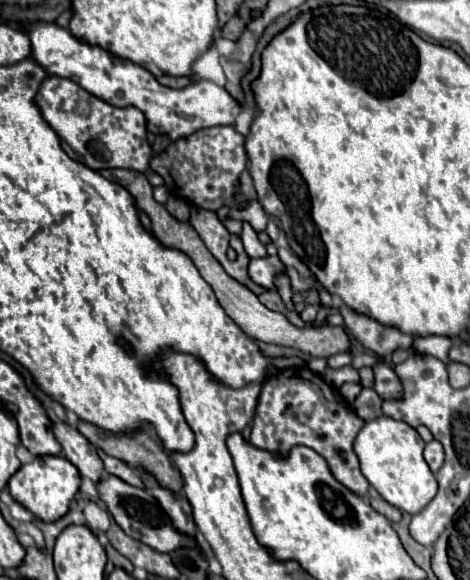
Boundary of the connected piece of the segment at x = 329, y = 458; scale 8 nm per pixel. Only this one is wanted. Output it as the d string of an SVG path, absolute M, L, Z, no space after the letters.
M287 368L281 370L281 374L269 376L261 386L251 428L251 444L281 456L287 456L293 446L307 446L325 458L335 480L353 494L367 498L369 482L361 474L359 458L353 450L355 436L363 426L365 420L361 420L347 402L343 404L339 390L333 390L323 376L311 372L309 368L305 368L305 374Z

